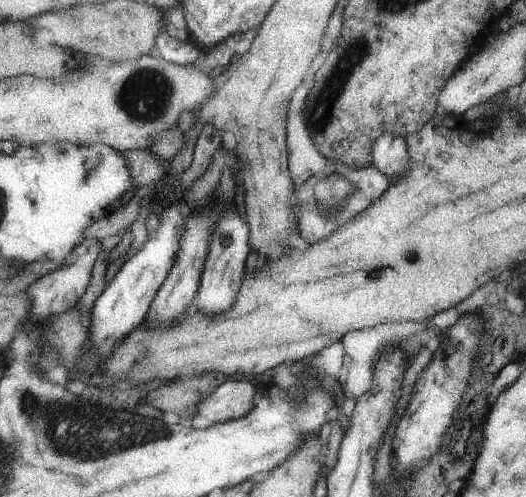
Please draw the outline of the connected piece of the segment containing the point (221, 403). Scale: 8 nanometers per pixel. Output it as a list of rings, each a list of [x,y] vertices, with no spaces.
[[[243,376],[230,377],[198,406],[200,416],[217,423],[241,419],[256,406],[258,387]]]

